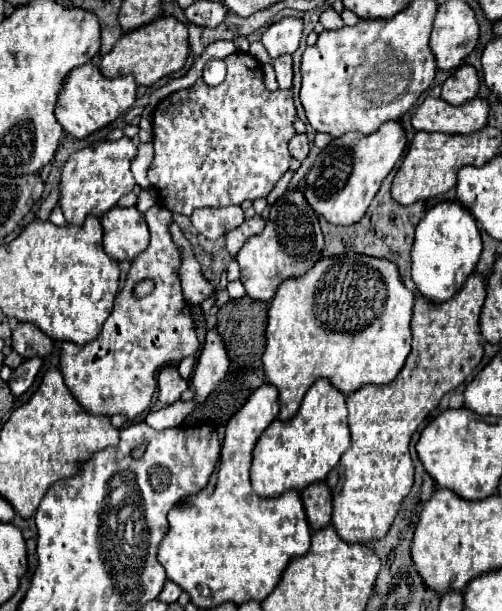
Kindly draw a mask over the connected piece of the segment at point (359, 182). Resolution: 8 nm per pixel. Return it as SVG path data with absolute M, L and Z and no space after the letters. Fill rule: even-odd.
M398 120L384 122L376 132L364 136L350 132L334 138L316 158L314 166L306 176L306 198L312 208L328 222L338 226L350 226L358 222L374 196L378 194L384 178L390 174L394 164L400 160L406 148L406 132Z

